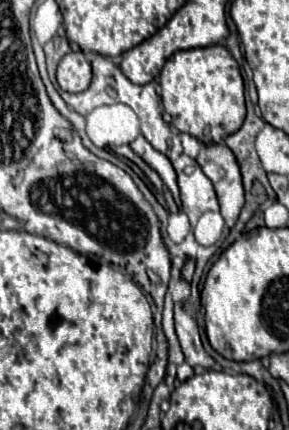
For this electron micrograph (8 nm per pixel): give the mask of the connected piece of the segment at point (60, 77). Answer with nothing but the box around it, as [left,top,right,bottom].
[57,50,91,92]

